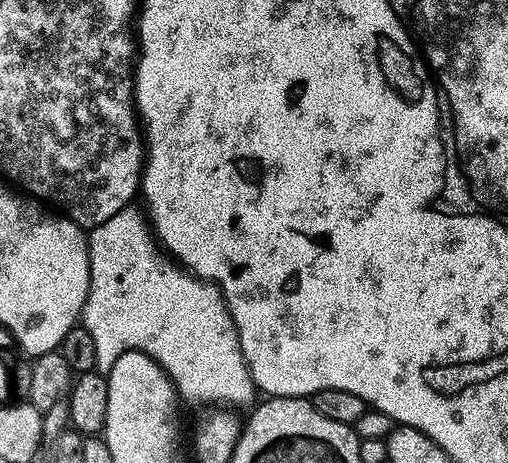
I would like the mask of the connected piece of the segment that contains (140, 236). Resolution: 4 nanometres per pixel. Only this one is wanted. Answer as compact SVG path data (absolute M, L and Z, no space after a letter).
M134 209L121 210L116 216L112 216L112 220L104 220L104 224L93 227L88 234L88 256L84 260L90 266L90 287L88 288L88 296L82 309L80 322L81 325L86 327L88 336L92 336L92 342L96 344L97 369L102 372L109 372L112 364L116 364L116 360L124 352L139 350L155 358L166 369L179 395L185 401L187 398L188 401L195 402L198 406L210 406L206 408L238 408L234 406L246 405L249 407L255 401L256 387L254 381L250 378L250 369L246 367L236 324L230 315L229 308L226 306L226 297L222 295L222 291L213 282L207 282L206 279L200 278L197 274L183 268L166 253L165 249L160 248L160 243L148 221L147 215L141 209L138 209L139 211Z

